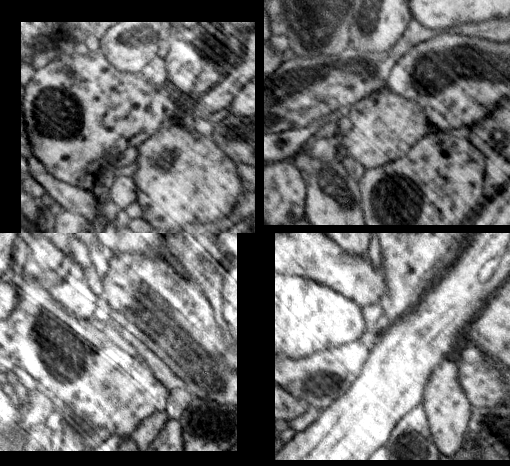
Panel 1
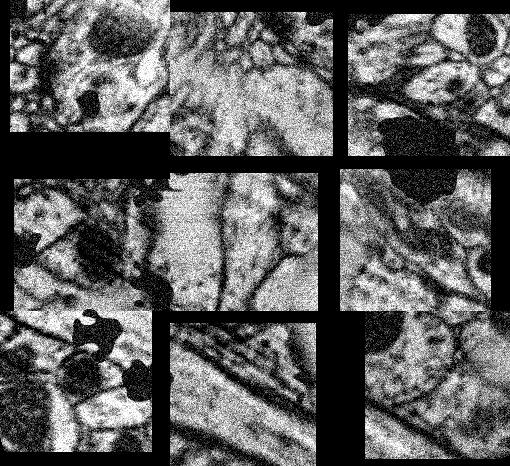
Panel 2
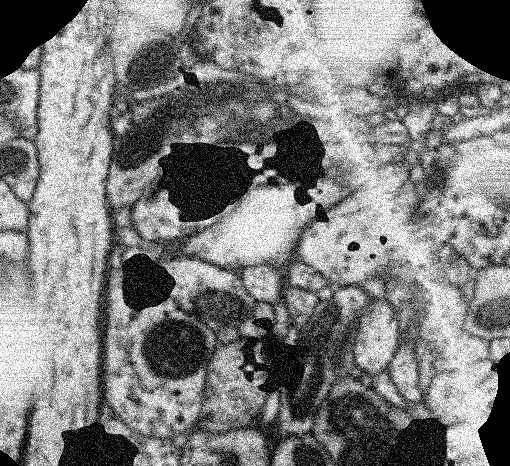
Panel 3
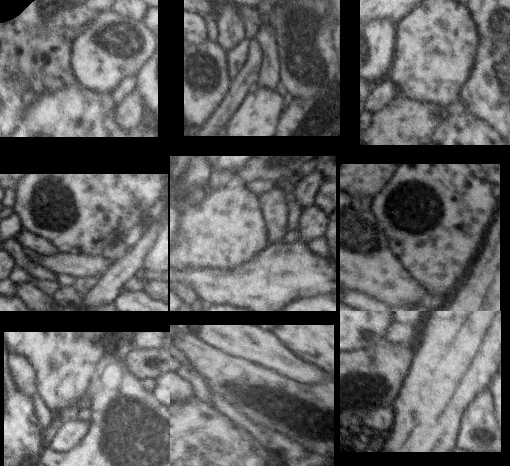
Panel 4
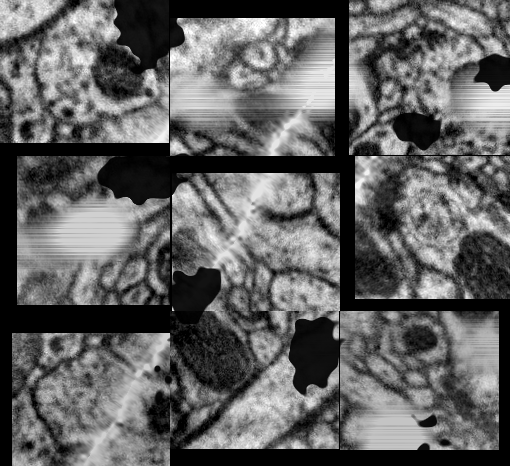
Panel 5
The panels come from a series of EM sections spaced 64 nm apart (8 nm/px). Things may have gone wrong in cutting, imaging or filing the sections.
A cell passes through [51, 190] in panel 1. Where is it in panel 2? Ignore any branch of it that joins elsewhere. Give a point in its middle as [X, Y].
[236, 33]

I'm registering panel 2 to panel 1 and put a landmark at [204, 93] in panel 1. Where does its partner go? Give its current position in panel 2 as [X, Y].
[411, 107]

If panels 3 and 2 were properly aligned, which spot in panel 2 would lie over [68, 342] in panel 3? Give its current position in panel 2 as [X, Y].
[271, 432]

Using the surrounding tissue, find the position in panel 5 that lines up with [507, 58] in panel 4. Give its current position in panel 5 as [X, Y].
[16, 358]

